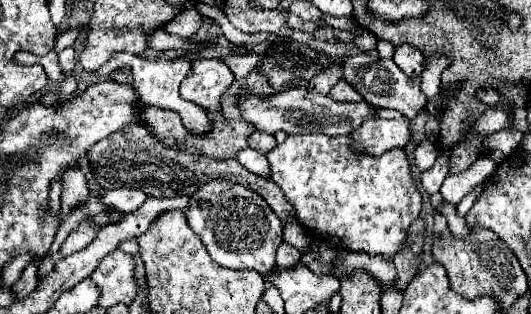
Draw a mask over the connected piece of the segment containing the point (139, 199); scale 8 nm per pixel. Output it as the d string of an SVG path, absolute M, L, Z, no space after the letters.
M105 191L103 193L103 205L115 207L117 211L131 213L139 209L145 203L147 195L143 191Z

